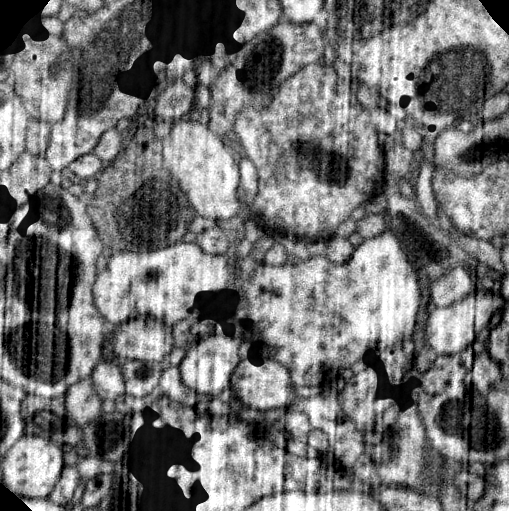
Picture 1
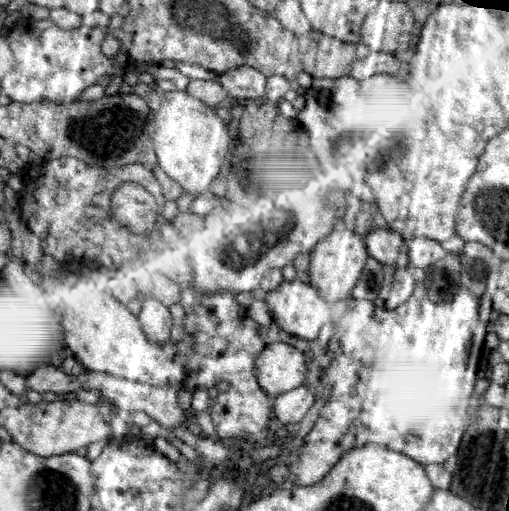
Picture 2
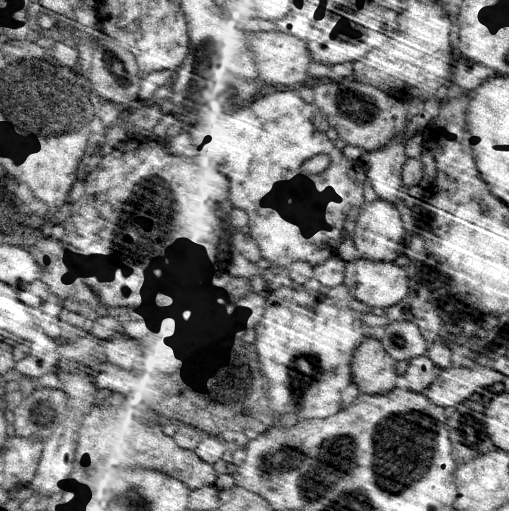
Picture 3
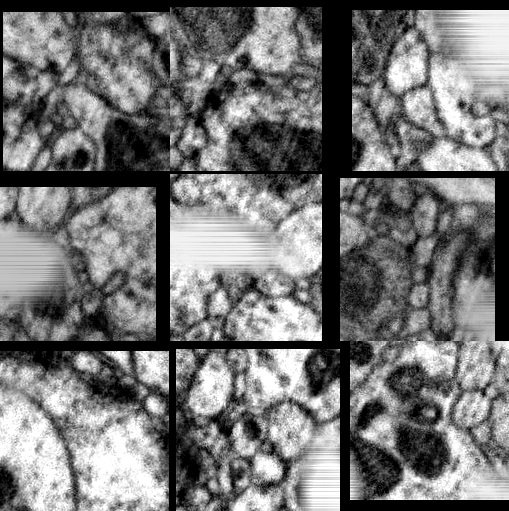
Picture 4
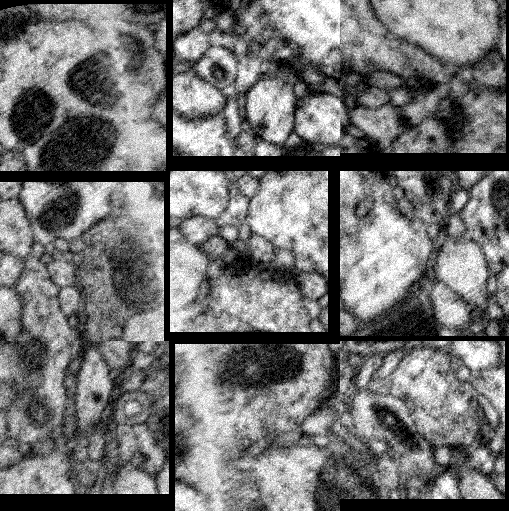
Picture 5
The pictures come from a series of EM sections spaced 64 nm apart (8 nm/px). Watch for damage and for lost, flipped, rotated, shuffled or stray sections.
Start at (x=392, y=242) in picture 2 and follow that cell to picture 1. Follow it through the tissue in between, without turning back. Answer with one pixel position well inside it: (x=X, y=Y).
(x=107, y=380)

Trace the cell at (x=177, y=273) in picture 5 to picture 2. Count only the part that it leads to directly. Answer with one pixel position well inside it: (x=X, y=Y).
(x=192, y=143)

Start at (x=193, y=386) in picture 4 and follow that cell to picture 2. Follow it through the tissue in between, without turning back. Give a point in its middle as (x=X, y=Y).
(x=297, y=307)

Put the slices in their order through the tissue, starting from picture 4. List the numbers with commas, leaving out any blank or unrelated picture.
4, 3, 5, 1, 2

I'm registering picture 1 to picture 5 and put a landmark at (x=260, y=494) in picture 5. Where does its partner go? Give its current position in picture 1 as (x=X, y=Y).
(x=373, y=41)

